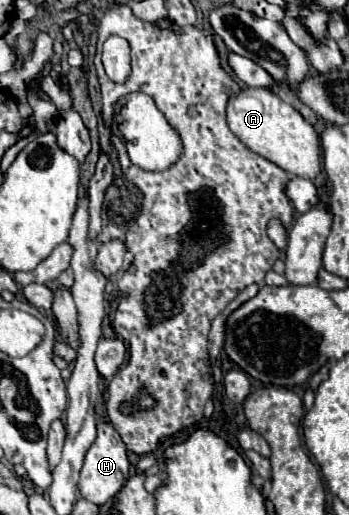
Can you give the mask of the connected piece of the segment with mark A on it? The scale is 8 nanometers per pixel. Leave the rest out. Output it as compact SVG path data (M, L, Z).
M245 87L233 95L227 103L227 125L249 151L279 165L291 177L315 179L321 173L319 135L293 105L285 103L271 89Z

